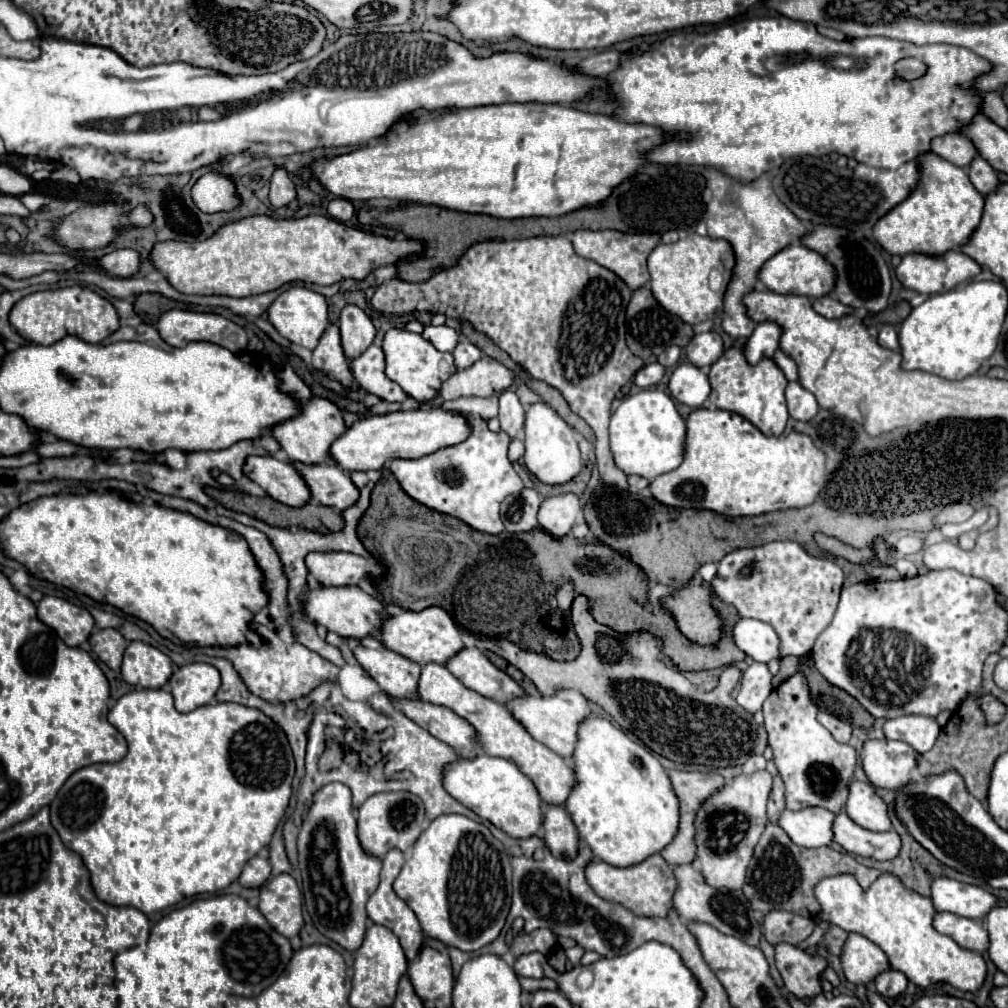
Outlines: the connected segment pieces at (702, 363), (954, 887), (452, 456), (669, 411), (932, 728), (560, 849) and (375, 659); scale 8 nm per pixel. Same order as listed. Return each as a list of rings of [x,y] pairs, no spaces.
[[[716,331],[694,335],[686,347],[686,355],[696,367],[706,367],[716,363],[722,353],[724,353],[724,343]]]
[[[936,877],[930,885],[930,899],[936,911],[948,911],[962,917],[984,921],[994,903],[1002,903],[982,887],[960,883],[948,877]]]
[[[464,413],[464,417],[472,429],[462,443],[438,449],[420,459],[392,459],[386,465],[414,501],[438,513],[462,519],[476,531],[496,535],[502,531],[500,503],[510,493],[522,491],[524,485],[508,461],[510,437],[504,431],[492,433],[478,415]]]
[[[642,389],[626,397],[610,419],[610,447],[614,463],[626,475],[654,479],[674,471],[684,459],[686,419],[678,413],[674,399],[660,389]]]
[[[900,715],[888,719],[882,729],[888,739],[906,741],[918,753],[930,751],[940,733],[940,725],[936,723],[936,719],[926,715]]]
[[[546,805],[542,821],[542,839],[552,855],[572,859],[578,851],[578,833],[562,805]]]
[[[364,645],[354,647],[354,657],[388,697],[418,695],[418,675],[420,675],[418,663],[390,649],[376,651]]]

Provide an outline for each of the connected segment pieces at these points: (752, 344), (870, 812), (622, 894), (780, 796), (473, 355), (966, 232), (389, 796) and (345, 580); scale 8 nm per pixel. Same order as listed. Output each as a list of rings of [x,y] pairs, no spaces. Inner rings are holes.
[[[758,323],[752,335],[744,343],[744,357],[750,365],[756,365],[760,359],[772,357],[778,349],[782,329],[776,323]]]
[[[852,781],[846,799],[848,817],[870,831],[890,831],[890,817],[886,803],[876,795],[874,787],[866,781]]]
[[[654,853],[646,857],[642,863],[630,867],[614,867],[604,861],[590,861],[586,865],[586,879],[602,899],[622,903],[624,907],[630,907],[636,915],[666,915],[674,895],[674,875],[670,875],[670,865],[662,859],[660,853]]]
[[[776,775],[772,783],[772,791],[768,795],[768,819],[772,823],[778,821],[778,811],[782,811],[782,807],[784,807],[784,783],[780,775]]]
[[[462,339],[462,343],[458,343],[458,347],[452,351],[452,355],[454,355],[454,365],[458,369],[466,369],[482,357],[482,351],[476,345],[472,345],[468,339]]]
[[[928,151],[916,157],[924,179],[916,183],[910,195],[892,207],[872,227],[874,237],[890,255],[908,255],[910,251],[940,255],[968,241],[982,217],[982,195],[970,183],[966,171],[940,155]]]
[[[388,791],[388,793],[376,793],[358,809],[358,839],[362,847],[376,857],[386,855],[386,851],[398,847],[400,851],[408,851],[424,827],[424,803],[418,795],[410,791]]]
[[[312,551],[304,561],[322,585],[356,585],[362,577],[372,579],[384,575],[382,565],[346,551]]]

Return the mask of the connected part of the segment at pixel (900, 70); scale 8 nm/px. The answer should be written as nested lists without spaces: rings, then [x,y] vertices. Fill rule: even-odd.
[[[900,59],[894,65],[896,69],[896,79],[904,79],[904,81],[914,81],[918,77],[924,77],[928,71],[928,65],[924,61],[914,61],[914,59]]]

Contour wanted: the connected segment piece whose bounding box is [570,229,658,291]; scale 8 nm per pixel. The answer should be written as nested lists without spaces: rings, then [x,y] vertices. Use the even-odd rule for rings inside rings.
[[[578,229],[572,233],[572,245],[574,251],[580,257],[592,259],[598,265],[614,271],[632,291],[646,285],[650,281],[648,269],[646,269],[646,257],[648,253],[658,245],[658,237],[646,235],[646,233],[620,233],[620,231],[588,231],[588,229]]]

